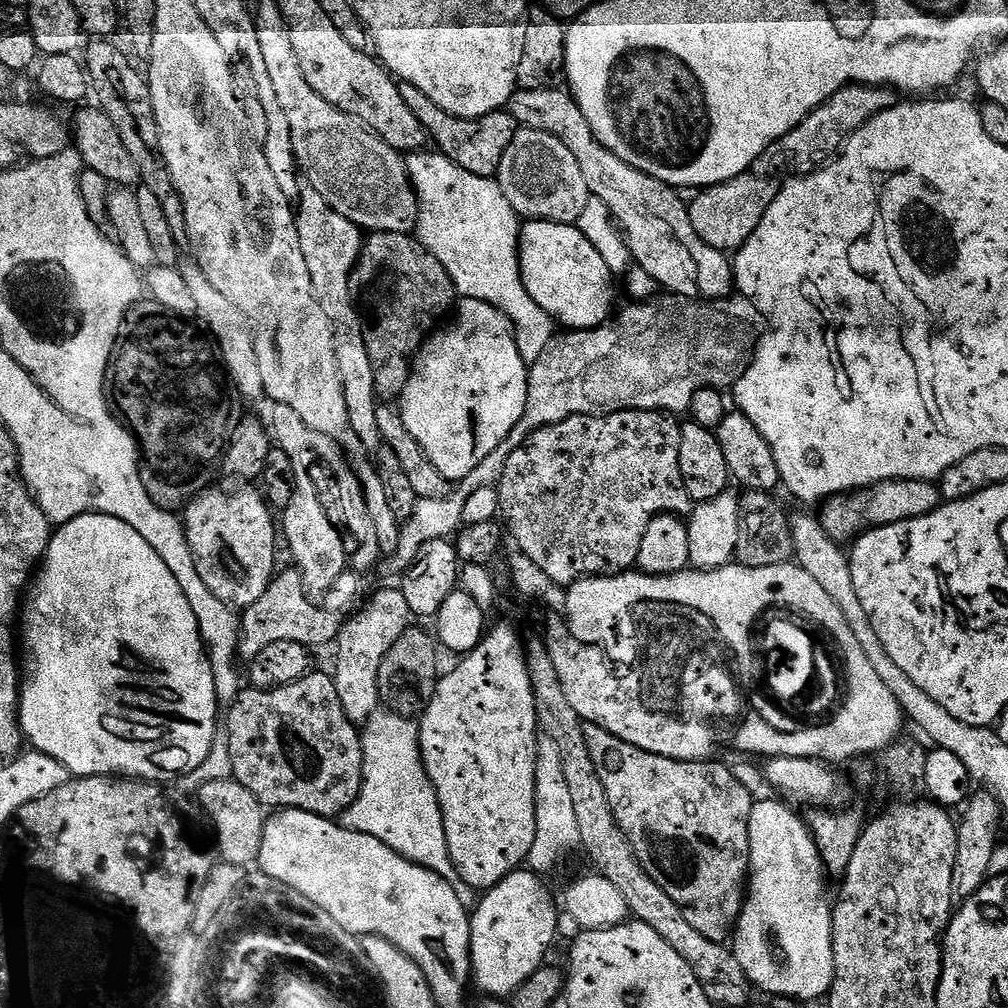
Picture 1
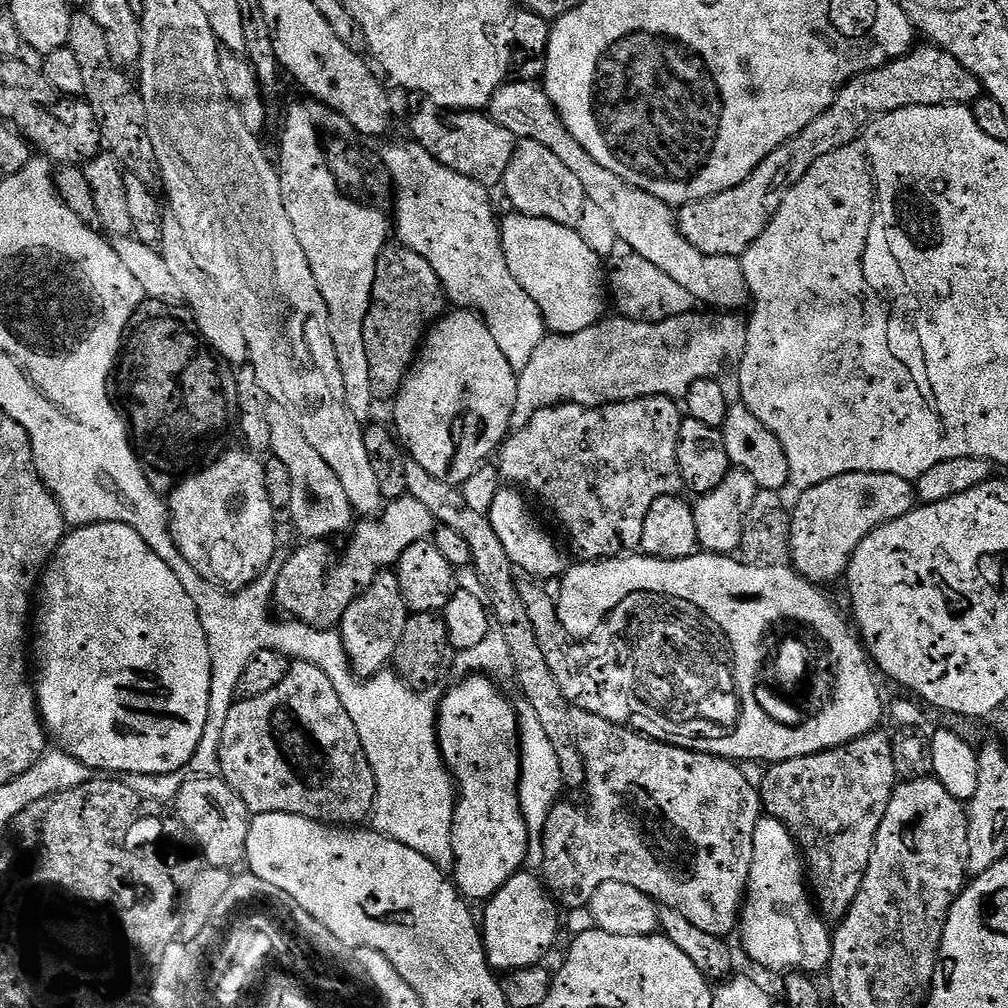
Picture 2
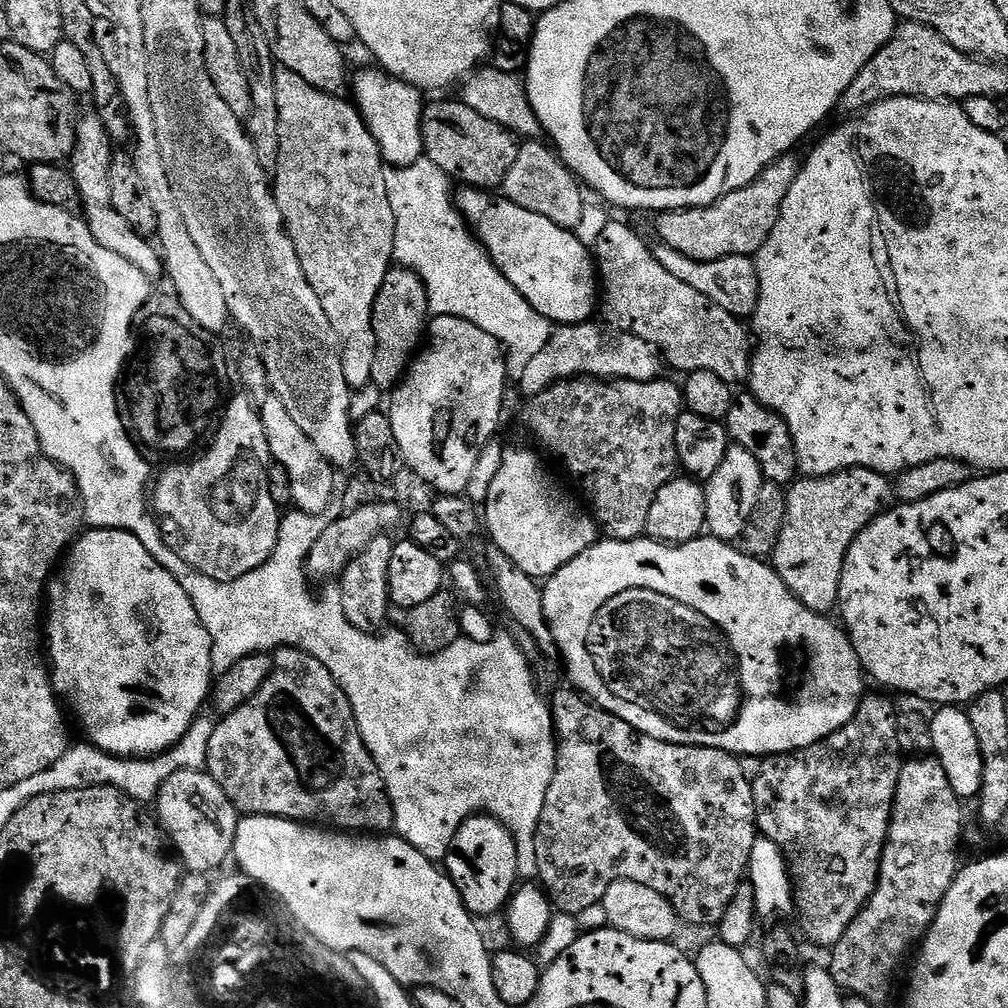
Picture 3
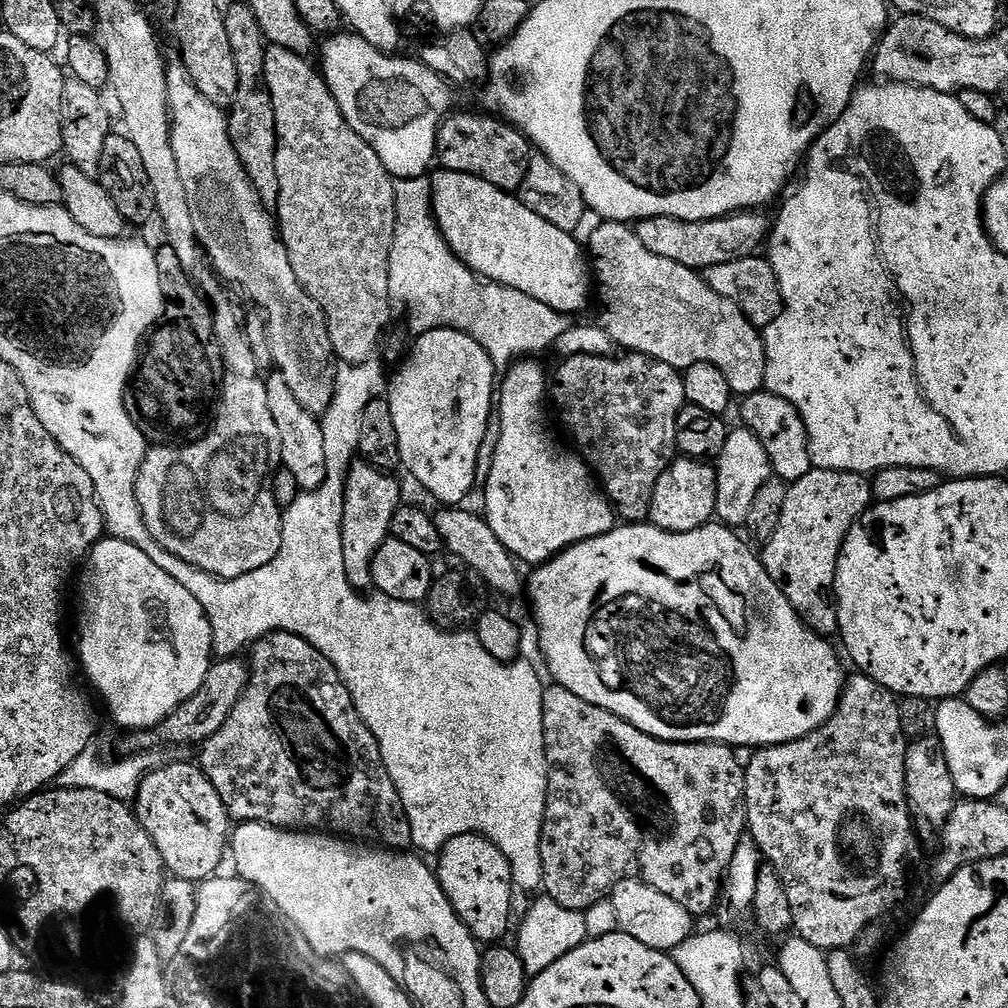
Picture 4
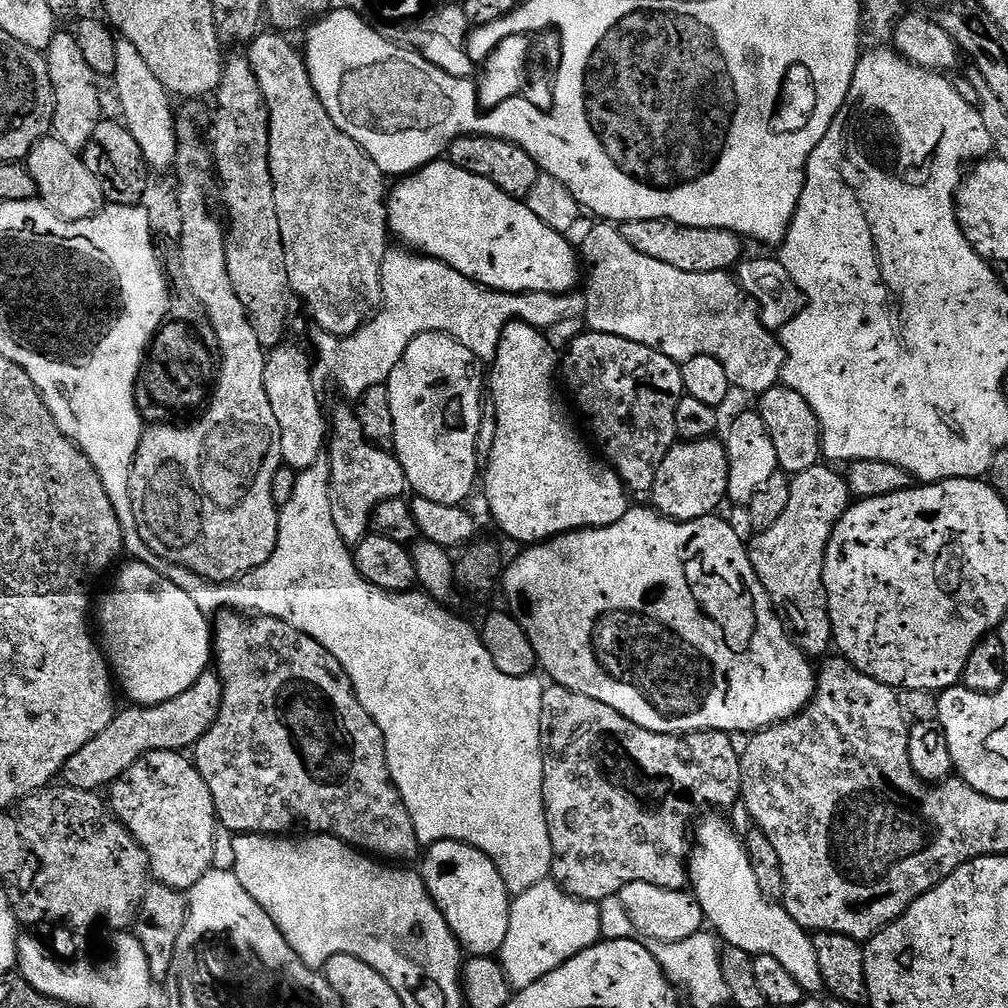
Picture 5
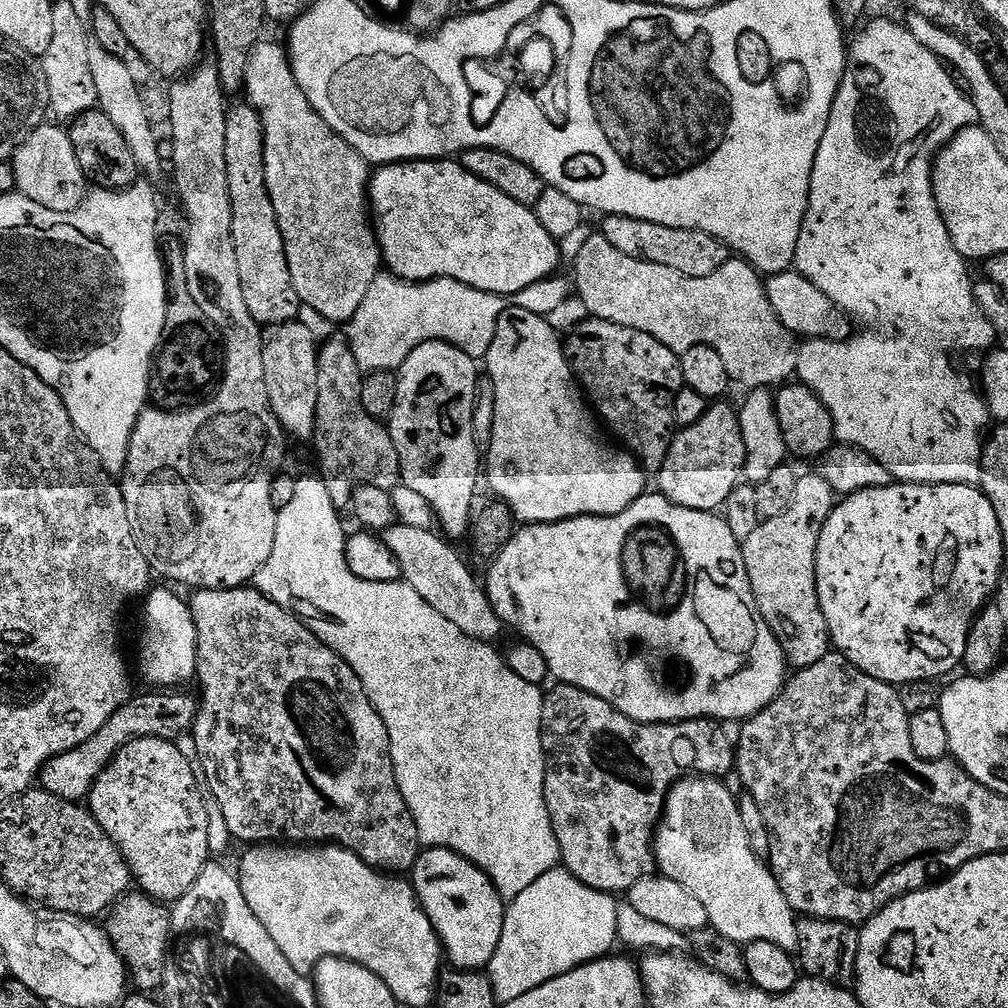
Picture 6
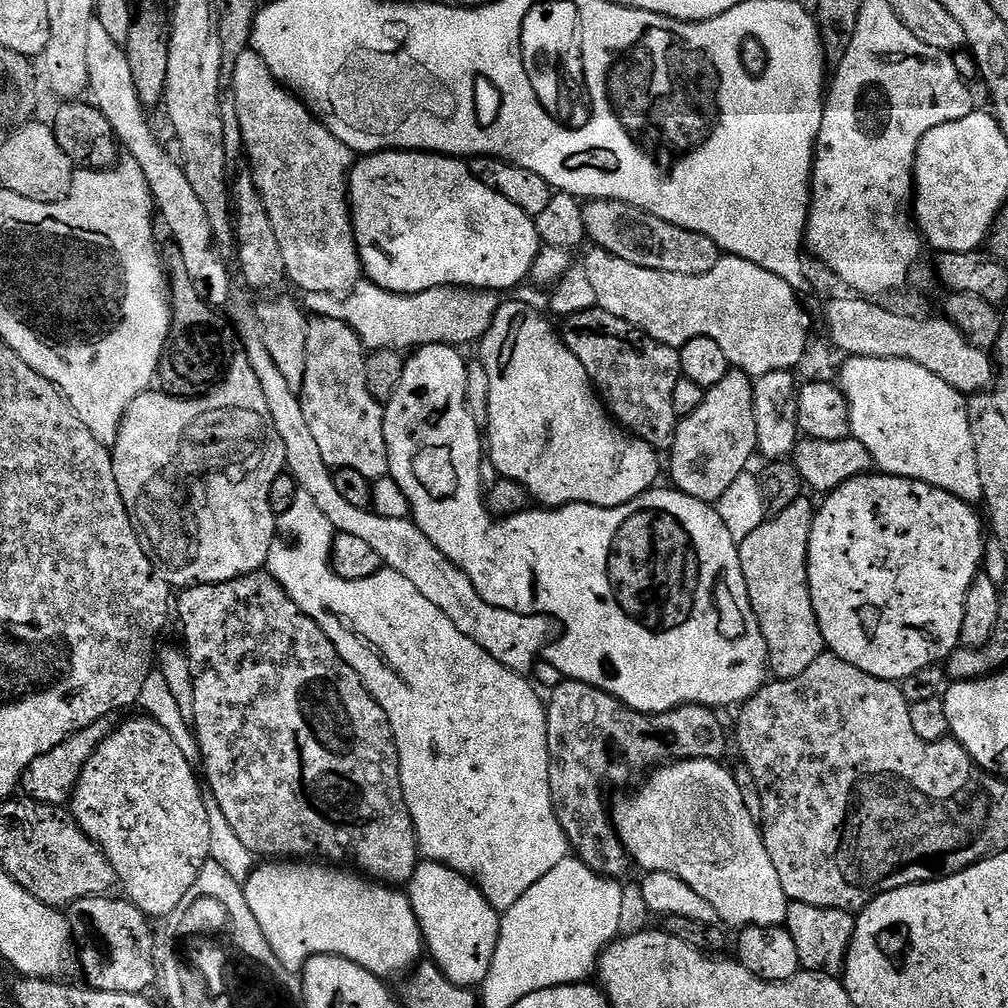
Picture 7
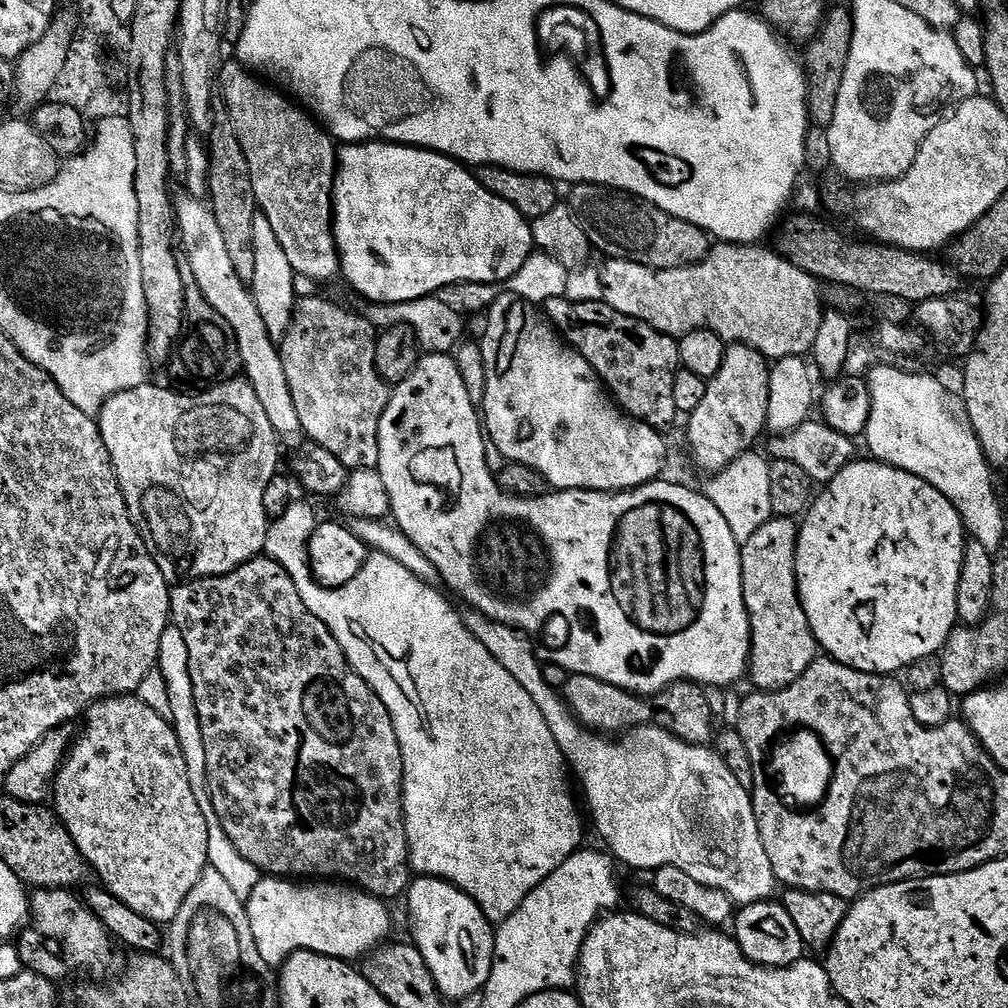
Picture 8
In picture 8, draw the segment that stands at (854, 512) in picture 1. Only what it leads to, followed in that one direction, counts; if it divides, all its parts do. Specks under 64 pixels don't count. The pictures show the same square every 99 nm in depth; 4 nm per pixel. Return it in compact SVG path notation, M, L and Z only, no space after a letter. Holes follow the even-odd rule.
M777 516L761 526L745 544L740 545L742 558L742 598L750 618L752 631L752 656L748 660L748 676L751 687L761 692L777 692L802 678L806 670L818 658L818 645L814 630L806 618L806 610L798 594L796 581L796 547L800 529L795 519Z

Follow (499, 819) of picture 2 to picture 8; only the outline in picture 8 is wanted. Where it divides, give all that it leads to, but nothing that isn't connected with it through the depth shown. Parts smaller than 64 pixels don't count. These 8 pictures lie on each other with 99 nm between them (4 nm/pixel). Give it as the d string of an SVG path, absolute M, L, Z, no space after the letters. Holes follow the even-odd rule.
M421 876L409 883L406 893L408 900L408 920L412 923L411 943L426 958L426 966L430 966L430 974L434 974L434 982L444 995L445 1001L464 1000L467 996L483 993L486 982L490 978L490 970L494 962L494 946L496 934L491 920L482 914L478 902L470 898L461 888L445 880L433 876Z

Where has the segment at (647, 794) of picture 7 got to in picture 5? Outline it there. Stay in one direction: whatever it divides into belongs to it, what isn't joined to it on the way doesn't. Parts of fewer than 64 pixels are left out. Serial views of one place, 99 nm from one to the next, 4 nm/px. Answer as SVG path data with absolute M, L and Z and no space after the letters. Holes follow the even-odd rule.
M727 819L708 820L700 829L697 827L694 832L694 847L690 852L688 862L688 879L691 891L696 901L702 906L704 919L714 929L715 935L725 945L733 944L738 950L746 950L752 956L769 956L775 958L782 967L788 971L802 986L805 994L820 994L825 991L822 970L818 970L818 954L814 954L812 936L804 931L794 918L777 901L768 900L762 894L757 879L754 878L753 867L745 848L745 841L736 835L731 823Z

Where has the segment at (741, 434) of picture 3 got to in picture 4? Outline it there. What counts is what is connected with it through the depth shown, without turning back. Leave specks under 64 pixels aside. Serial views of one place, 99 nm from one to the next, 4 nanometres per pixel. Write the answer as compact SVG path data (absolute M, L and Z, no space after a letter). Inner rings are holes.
M767 390L743 397L739 404L739 423L750 429L758 438L758 442L762 442L766 449L766 458L770 458L773 473L785 482L806 478L806 474L811 472L813 467L806 422L802 422L802 414L798 414L798 410L794 410L794 406L786 402L786 398L778 398L778 394Z

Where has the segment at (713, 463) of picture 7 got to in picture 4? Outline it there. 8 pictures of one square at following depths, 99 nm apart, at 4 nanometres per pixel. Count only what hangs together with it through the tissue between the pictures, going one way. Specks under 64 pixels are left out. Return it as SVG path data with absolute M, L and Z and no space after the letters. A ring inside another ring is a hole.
M677 458L664 471L662 478L658 478L658 486L654 486L654 498L648 514L651 523L667 532L698 530L715 517L717 498L715 467L703 460Z

